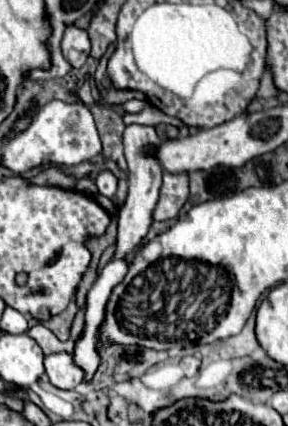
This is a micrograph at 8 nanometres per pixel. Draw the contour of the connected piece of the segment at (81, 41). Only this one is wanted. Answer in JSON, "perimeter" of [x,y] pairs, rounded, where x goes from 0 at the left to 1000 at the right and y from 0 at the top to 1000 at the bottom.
{"perimeter":[[[233,61],[219,94],[212,94],[212,117],[219,117],[226,141],[253,160],[281,160],[316,122],[316,99],[309,99],[302,75],[267,61]]]}

